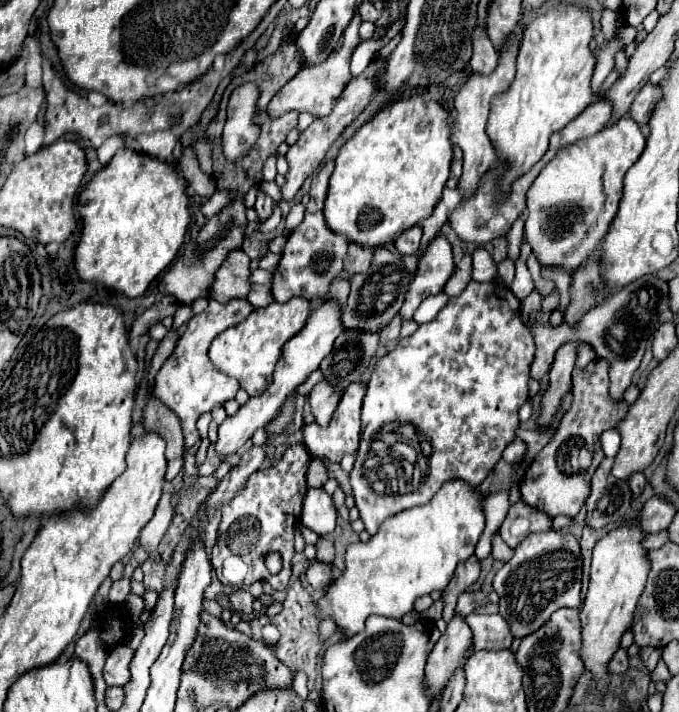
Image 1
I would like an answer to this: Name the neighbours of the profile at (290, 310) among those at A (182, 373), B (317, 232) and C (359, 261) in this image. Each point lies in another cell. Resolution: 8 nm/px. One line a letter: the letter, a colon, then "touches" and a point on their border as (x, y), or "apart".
A: touches (212, 342)
B: touches (292, 297)
C: apart

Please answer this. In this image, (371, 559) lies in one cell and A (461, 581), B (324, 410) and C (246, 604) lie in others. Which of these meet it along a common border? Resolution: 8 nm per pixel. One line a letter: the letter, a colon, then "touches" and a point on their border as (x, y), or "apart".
A: touches (454, 571)
B: apart
C: apart

